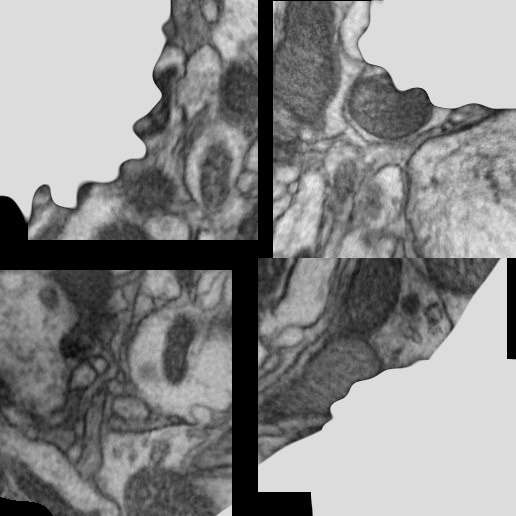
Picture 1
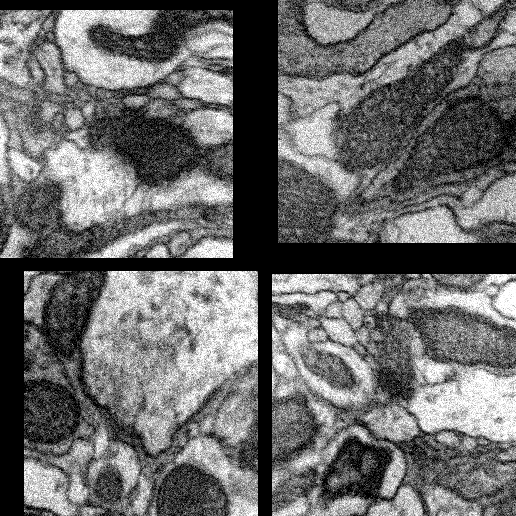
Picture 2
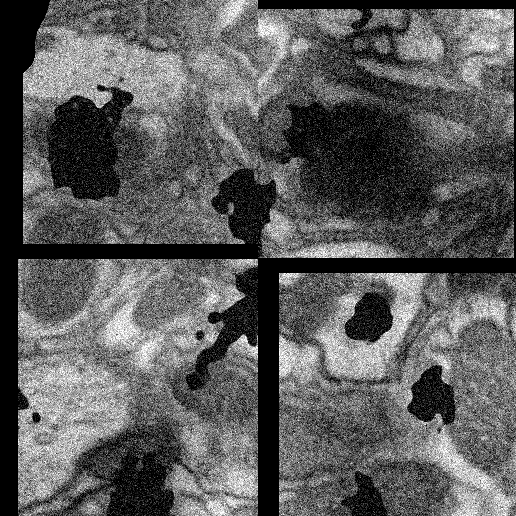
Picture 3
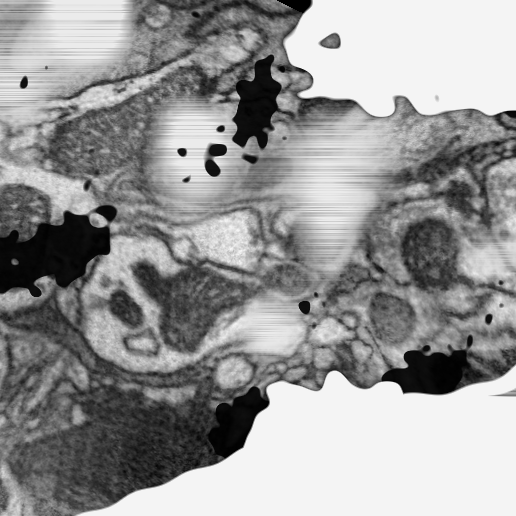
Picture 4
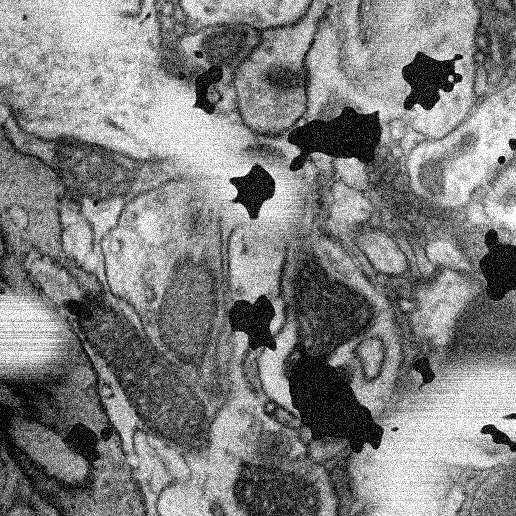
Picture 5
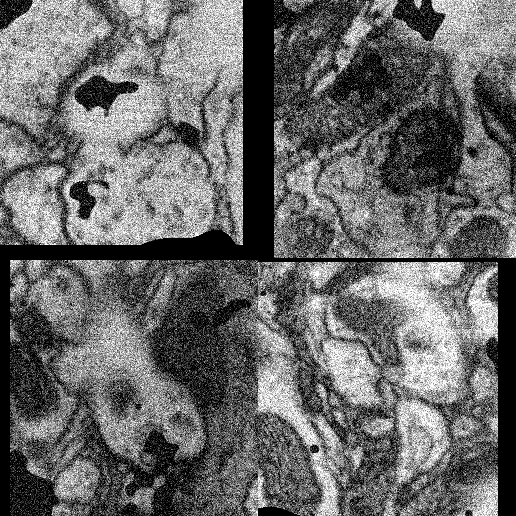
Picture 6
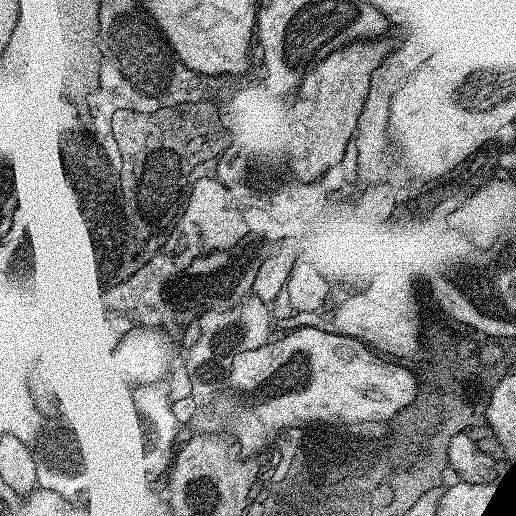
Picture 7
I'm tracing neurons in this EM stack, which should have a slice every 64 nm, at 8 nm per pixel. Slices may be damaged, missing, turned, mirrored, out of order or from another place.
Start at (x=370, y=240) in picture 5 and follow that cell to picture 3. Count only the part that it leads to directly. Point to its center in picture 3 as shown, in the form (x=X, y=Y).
(x=277, y=226)

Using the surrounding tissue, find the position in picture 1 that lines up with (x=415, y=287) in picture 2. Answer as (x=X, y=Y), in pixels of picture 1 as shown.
(x=337, y=126)

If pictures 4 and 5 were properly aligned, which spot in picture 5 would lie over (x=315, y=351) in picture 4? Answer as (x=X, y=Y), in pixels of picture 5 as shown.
(x=365, y=178)

